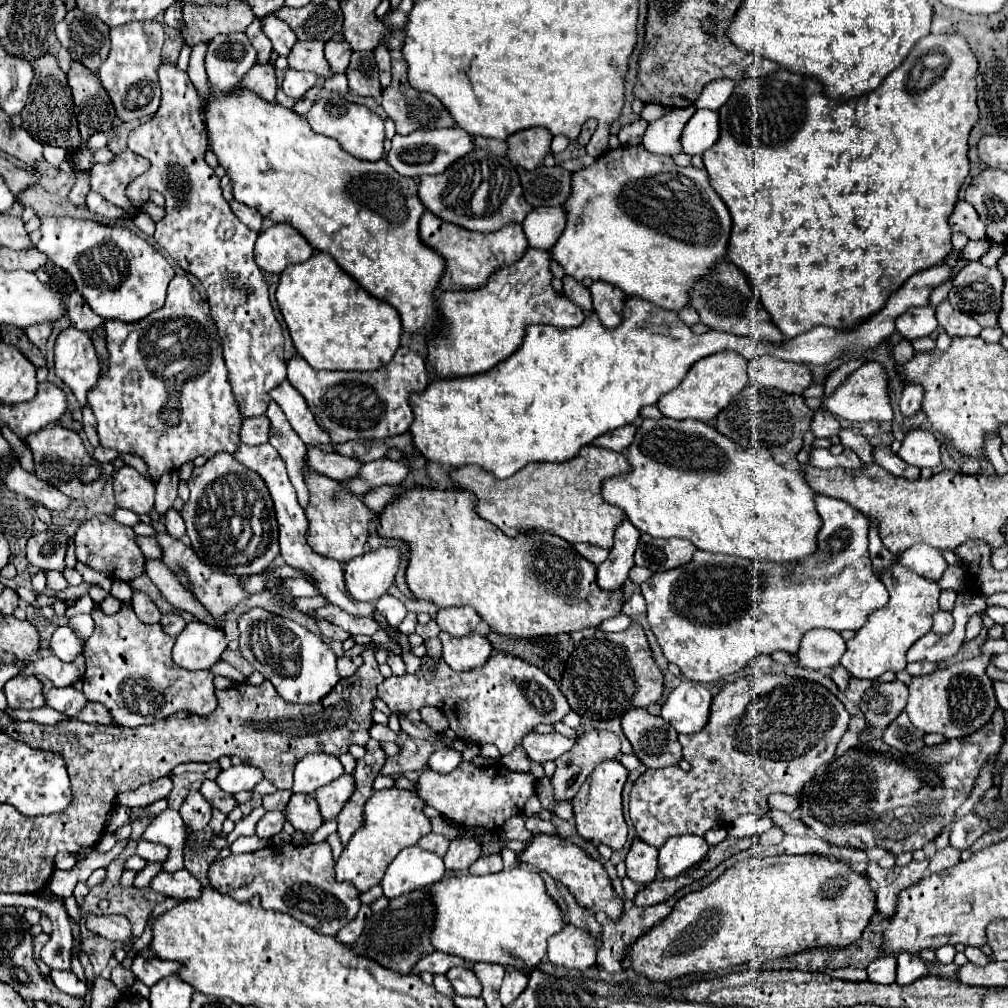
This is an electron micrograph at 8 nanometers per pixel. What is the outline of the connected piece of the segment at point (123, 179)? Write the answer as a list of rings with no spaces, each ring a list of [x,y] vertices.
[[[126,148],[112,162],[94,164],[92,190],[100,192],[108,202],[124,208],[130,214],[144,212],[154,222],[158,222],[158,220],[162,220],[162,214],[166,214],[162,206],[156,206],[150,200],[146,204],[132,204],[132,200],[126,196],[128,184],[134,178],[138,178],[142,172],[146,172],[146,168],[150,168],[150,162]]]

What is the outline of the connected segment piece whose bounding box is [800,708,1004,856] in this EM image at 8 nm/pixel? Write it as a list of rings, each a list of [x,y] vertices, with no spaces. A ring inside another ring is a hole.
[[[996,708],[990,724],[974,736],[926,746],[916,752],[916,758],[854,746],[820,772],[816,794],[806,792],[802,796],[802,820],[816,836],[836,846],[884,848],[894,856],[920,850],[956,820],[956,810],[970,796],[980,770],[990,756],[998,754],[1002,744],[1004,712]],[[924,770],[936,774],[938,784],[932,784]]]

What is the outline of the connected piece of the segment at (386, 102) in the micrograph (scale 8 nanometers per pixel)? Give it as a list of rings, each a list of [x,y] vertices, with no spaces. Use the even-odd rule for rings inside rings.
[[[400,30],[398,34],[392,34],[388,38],[390,42],[390,50],[392,50],[392,84],[390,88],[382,90],[382,108],[386,110],[386,114],[394,120],[396,124],[396,132],[398,134],[410,134],[416,128],[418,130],[426,130],[426,128],[450,128],[454,126],[454,120],[450,116],[450,112],[432,96],[426,92],[418,92],[408,84],[406,78],[406,62],[402,58],[402,42],[404,42],[404,32]]]

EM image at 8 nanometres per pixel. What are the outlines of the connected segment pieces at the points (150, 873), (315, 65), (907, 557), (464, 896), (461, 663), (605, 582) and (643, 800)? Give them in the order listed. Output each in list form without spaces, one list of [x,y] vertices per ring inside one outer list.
[[[152,863],[148,864],[146,868],[142,868],[138,874],[136,874],[136,880],[134,880],[134,886],[138,888],[138,890],[142,890],[142,888],[148,888],[150,886],[150,880],[158,874],[162,870],[162,863]]]
[[[296,42],[288,54],[288,66],[296,70],[316,72],[320,78],[330,78],[330,66],[324,58],[322,42]]]
[[[914,544],[912,548],[908,548],[900,556],[900,562],[932,582],[938,582],[942,578],[942,572],[948,568],[946,560],[942,558],[942,552],[926,544]]]
[[[512,868],[486,876],[452,876],[442,882],[436,882],[430,888],[430,894],[436,908],[436,920],[432,930],[434,948],[470,962],[494,962],[504,966],[510,960],[518,960],[522,966],[538,966],[546,956],[548,938],[552,934],[558,934],[568,924],[560,906],[546,892],[542,876],[532,868]]]
[[[442,632],[440,642],[444,648],[442,652],[444,662],[456,672],[468,672],[468,670],[480,668],[492,656],[492,644],[488,642],[488,638],[480,634],[454,638]]]
[[[626,520],[616,528],[614,548],[610,550],[610,558],[598,566],[596,582],[602,590],[618,590],[628,578],[630,568],[634,566],[634,550],[638,544],[640,532]]]
[[[750,674],[744,678],[738,678],[734,682],[728,682],[712,700],[712,708],[710,708],[710,720],[706,724],[706,728],[702,732],[696,732],[692,736],[678,736],[680,744],[684,748],[684,756],[686,760],[692,764],[690,772],[680,770],[678,766],[666,766],[666,768],[658,768],[658,770],[646,770],[632,786],[632,794],[630,794],[630,818],[632,824],[636,828],[636,836],[656,848],[660,848],[668,838],[672,836],[682,836],[682,834],[696,834],[696,836],[704,836],[708,830],[718,828],[718,826],[728,826],[732,824],[738,816],[748,814],[748,812],[758,812],[758,810],[766,810],[766,800],[770,794],[774,792],[782,792],[782,794],[800,794],[802,788],[806,786],[806,782],[810,782],[816,776],[816,770],[824,764],[828,764],[834,758],[836,746],[840,742],[840,738],[844,736],[846,728],[848,728],[848,712],[844,708],[844,704],[822,684],[818,682],[810,682],[804,678],[794,678],[794,676],[786,676],[786,674]]]

